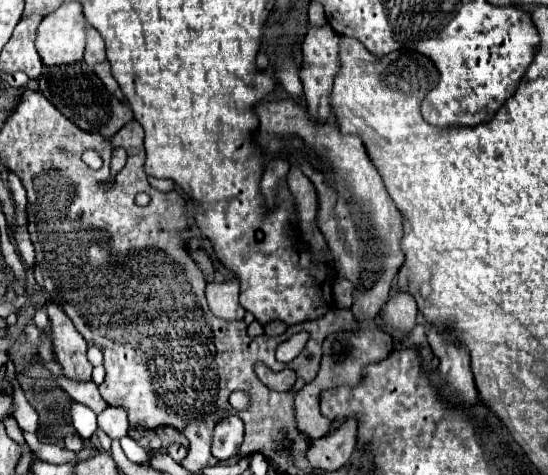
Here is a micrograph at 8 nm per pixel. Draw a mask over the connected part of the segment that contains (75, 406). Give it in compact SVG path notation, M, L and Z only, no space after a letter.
M72 403L72 423L78 431L80 437L86 437L86 441L94 435L96 431L96 413L90 411L86 405L80 405L80 403Z

